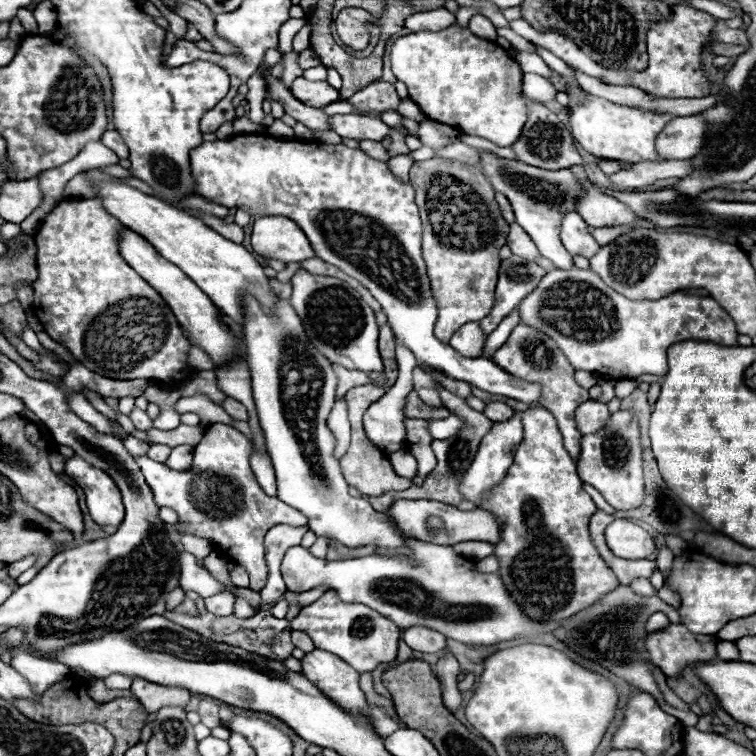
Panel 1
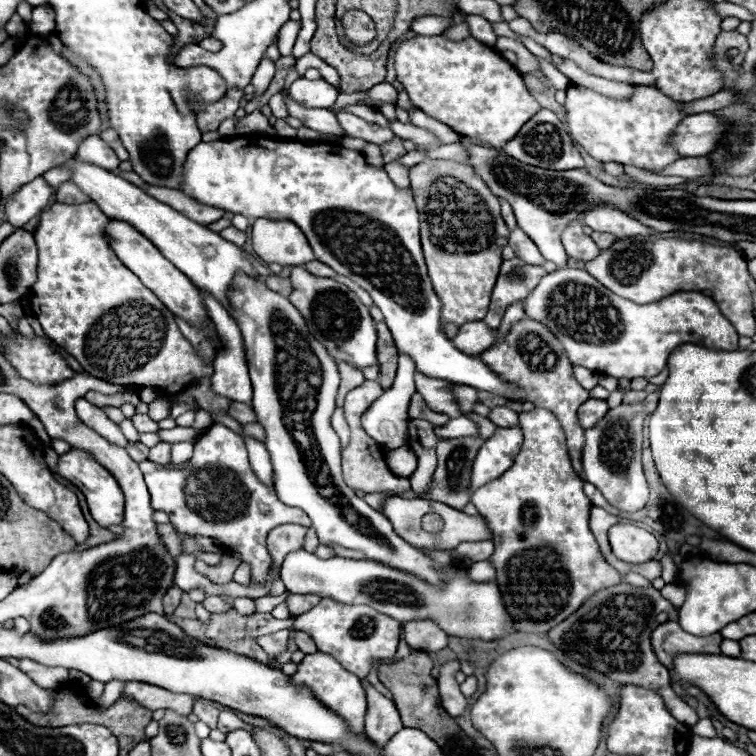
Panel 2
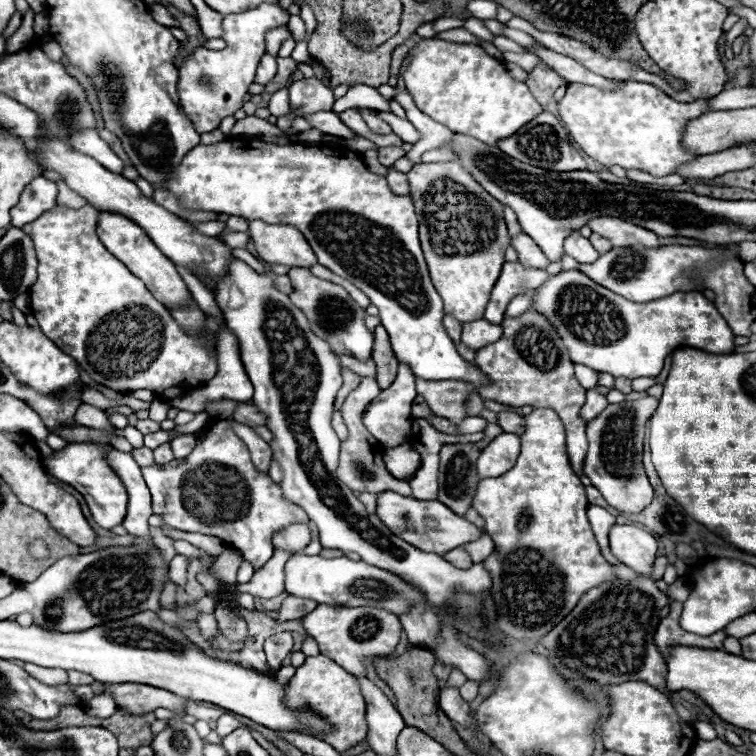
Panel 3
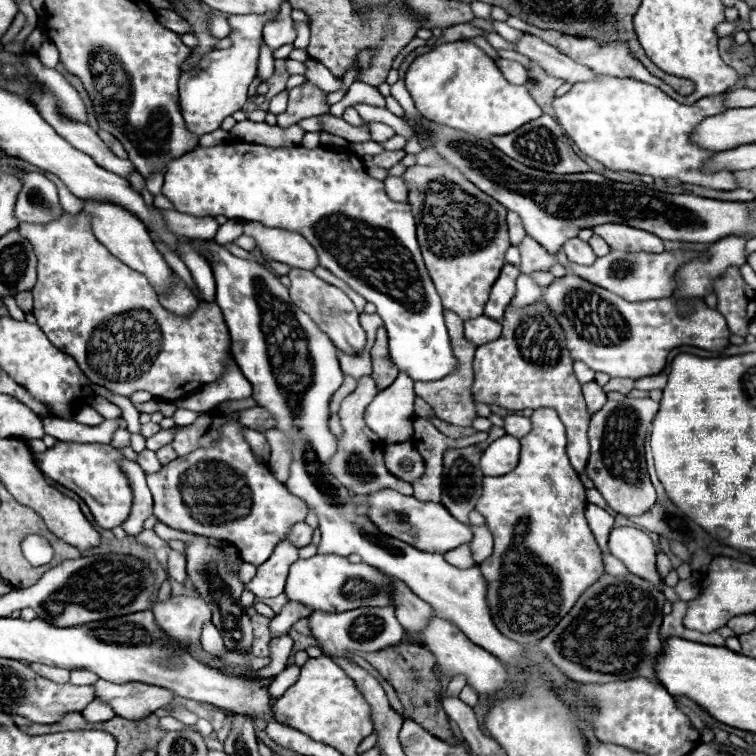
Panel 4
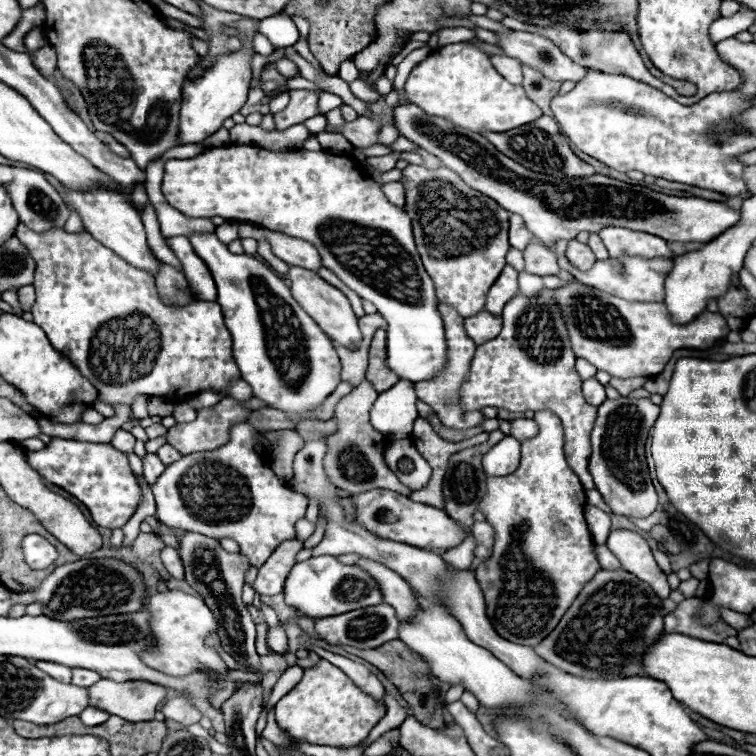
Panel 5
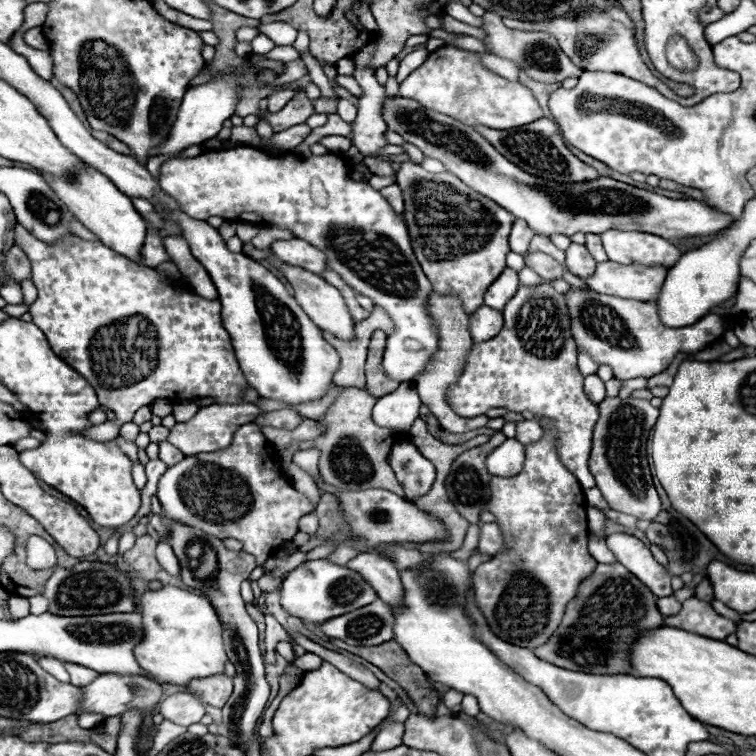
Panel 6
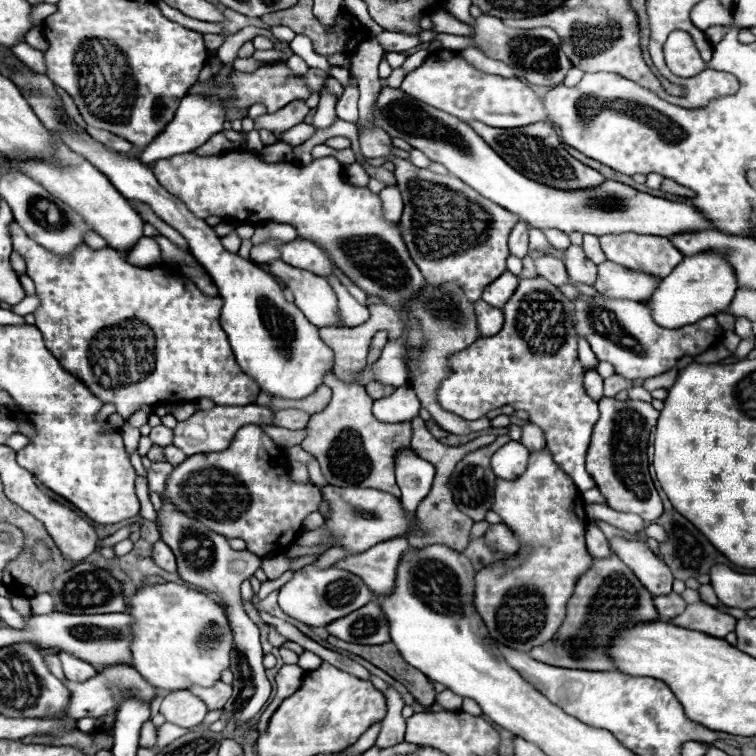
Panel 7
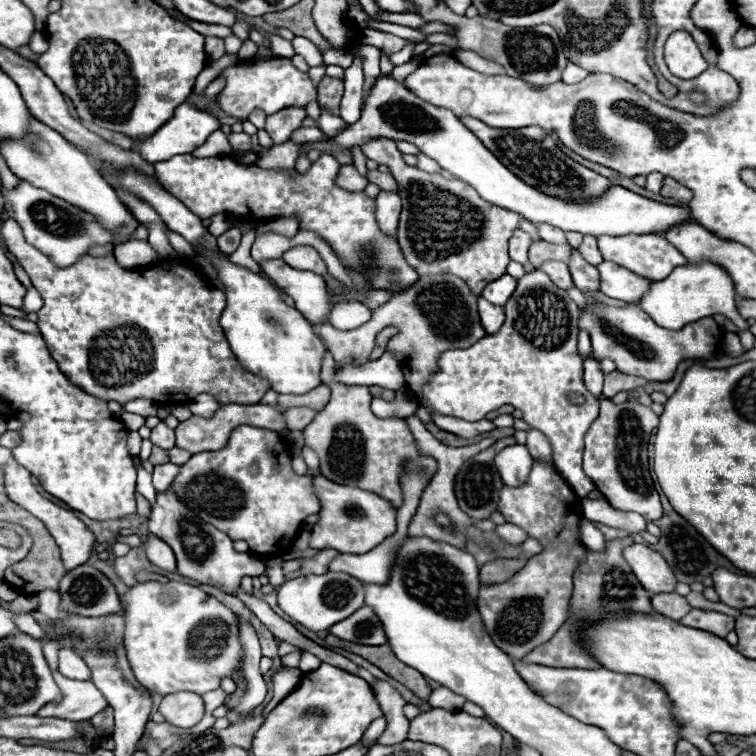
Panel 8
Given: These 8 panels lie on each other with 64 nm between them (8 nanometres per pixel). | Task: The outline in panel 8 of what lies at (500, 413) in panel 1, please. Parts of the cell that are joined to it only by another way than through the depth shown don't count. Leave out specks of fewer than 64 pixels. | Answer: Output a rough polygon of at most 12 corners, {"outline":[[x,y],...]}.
{"outline":[[528,430],[532,458],[552,464],[552,446],[540,430]]}

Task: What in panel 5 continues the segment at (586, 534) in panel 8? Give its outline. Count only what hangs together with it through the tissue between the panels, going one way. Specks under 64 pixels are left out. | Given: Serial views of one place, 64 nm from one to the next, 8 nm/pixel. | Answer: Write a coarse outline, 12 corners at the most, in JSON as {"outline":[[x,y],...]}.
{"outline":[[594,544],[602,568],[620,568],[616,556],[604,544]]}

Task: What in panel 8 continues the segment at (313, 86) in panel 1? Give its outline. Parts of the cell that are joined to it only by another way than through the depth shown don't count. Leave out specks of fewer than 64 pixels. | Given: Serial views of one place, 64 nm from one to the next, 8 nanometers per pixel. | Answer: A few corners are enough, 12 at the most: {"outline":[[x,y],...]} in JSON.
{"outline":[[304,108],[280,110],[266,118],[272,144],[284,144],[306,118]]}

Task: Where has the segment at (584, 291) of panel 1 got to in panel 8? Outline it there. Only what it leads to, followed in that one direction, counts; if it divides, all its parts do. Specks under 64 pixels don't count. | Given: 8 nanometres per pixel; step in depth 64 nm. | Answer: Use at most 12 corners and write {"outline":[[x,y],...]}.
{"outline":[[588,302],[580,328],[598,360],[666,382],[712,358],[714,318],[660,328],[638,304]]}

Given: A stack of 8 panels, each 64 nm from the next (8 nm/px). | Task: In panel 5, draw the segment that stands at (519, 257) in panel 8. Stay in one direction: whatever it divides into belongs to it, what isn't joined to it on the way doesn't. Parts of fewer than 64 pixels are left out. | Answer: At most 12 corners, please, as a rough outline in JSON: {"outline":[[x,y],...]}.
{"outline":[[510,216],[510,246],[524,250],[532,232],[520,216]]}

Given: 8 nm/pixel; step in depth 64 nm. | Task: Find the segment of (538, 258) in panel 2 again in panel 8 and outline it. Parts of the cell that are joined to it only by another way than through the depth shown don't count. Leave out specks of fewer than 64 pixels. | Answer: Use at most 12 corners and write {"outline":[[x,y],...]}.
{"outline":[[544,262],[546,272],[558,288],[572,284],[570,270],[564,262]]}

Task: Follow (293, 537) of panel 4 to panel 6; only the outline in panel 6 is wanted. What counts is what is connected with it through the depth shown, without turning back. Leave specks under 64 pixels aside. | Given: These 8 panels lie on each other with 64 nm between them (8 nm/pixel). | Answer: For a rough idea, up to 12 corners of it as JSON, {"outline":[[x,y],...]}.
{"outline":[[312,512],[298,522],[300,532],[314,534],[318,516]]}

